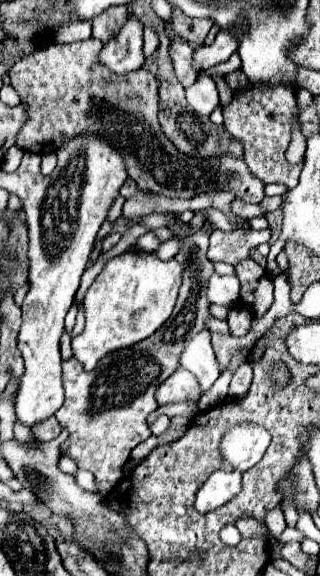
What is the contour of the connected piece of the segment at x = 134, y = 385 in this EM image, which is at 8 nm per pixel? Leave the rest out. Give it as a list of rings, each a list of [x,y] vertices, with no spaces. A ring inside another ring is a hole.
[[[188,225],[188,231],[188,235],[174,233],[174,239],[180,241],[176,261],[180,261],[184,267],[186,277],[182,277],[180,295],[170,319],[146,341],[106,355],[90,373],[86,373],[80,361],[74,357],[62,363],[66,399],[56,411],[56,419],[64,429],[70,431],[70,435],[62,443],[60,451],[72,457],[80,469],[90,471],[100,489],[112,491],[122,479],[122,467],[130,457],[130,449],[150,437],[146,417],[158,409],[154,399],[156,387],[180,367],[180,353],[184,351],[186,343],[200,331],[208,329],[206,321],[210,319],[210,301],[206,293],[208,279],[214,273],[214,265],[206,257],[210,229]]]

